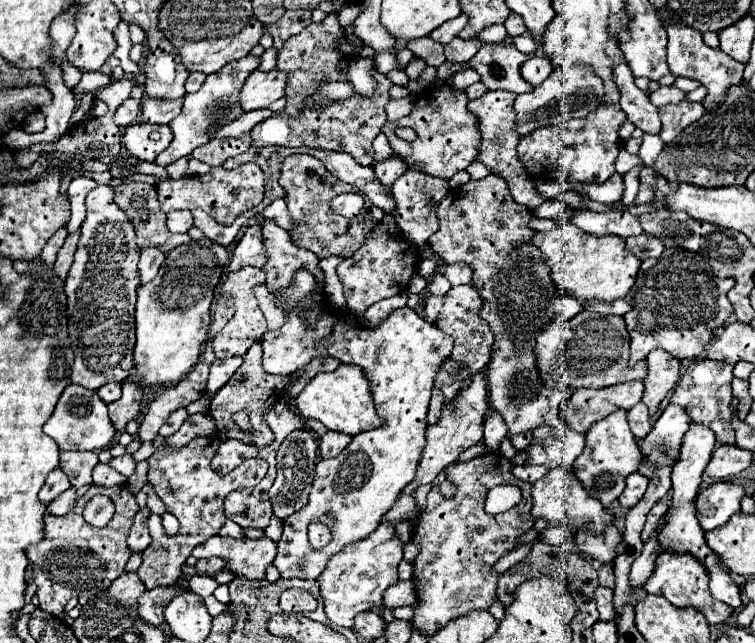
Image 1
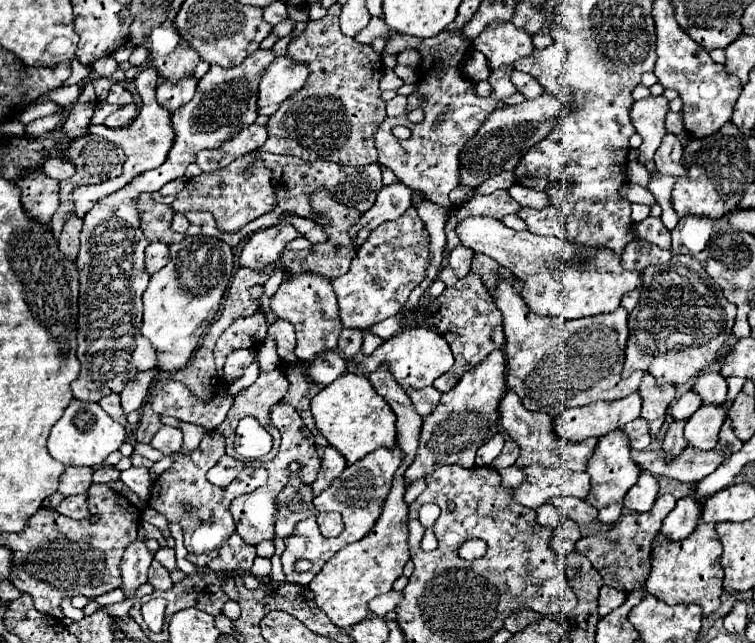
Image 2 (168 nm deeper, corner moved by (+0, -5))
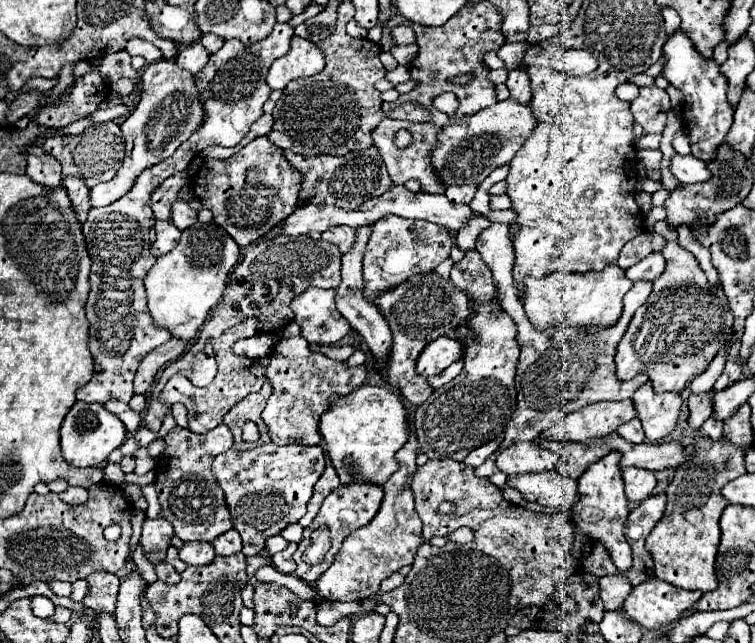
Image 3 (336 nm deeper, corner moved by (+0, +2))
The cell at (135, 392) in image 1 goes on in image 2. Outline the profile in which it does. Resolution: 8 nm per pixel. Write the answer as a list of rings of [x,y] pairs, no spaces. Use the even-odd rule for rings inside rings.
[[[156,369],[142,371],[142,373],[136,375],[136,379],[132,379],[124,387],[124,391],[120,393],[120,397],[122,397],[122,409],[124,409],[126,415],[132,413],[132,411],[138,411],[142,407],[146,395],[148,395],[148,387],[150,387],[150,383],[154,379],[154,373],[156,373]]]

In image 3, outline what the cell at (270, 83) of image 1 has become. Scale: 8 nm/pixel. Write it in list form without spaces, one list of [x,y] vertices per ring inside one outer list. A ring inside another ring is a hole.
[[[294,36],[292,50],[270,66],[268,84],[272,90],[282,90],[288,86],[288,82],[296,78],[318,74],[324,68],[324,64],[324,54],[314,42]]]

